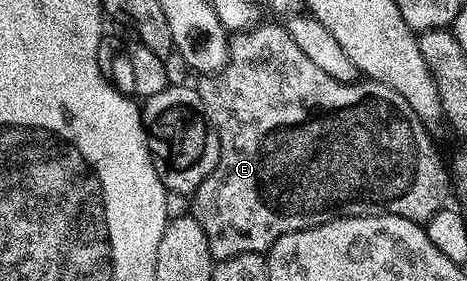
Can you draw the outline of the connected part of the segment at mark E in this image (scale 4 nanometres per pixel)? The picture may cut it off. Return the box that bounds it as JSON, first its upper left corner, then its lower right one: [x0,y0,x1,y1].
[191,23,451,262]

